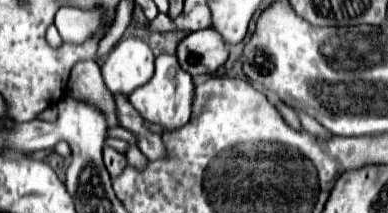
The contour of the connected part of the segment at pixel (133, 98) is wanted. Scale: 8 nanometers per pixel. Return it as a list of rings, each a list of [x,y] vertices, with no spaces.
[[[159,54],[157,60],[155,60],[155,74],[153,74],[151,82],[137,88],[129,96],[129,102],[135,106],[135,110],[147,122],[163,124],[167,130],[175,130],[175,128],[181,128],[181,126],[185,126],[189,122],[193,94],[195,94],[195,84],[191,80],[191,74],[185,72],[179,66],[179,62],[177,62],[177,58],[173,54]]]

